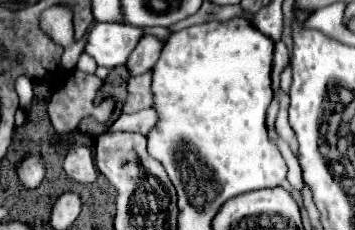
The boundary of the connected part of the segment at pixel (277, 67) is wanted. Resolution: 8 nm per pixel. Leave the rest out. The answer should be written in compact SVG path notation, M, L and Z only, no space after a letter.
M277 41L275 43L275 59L273 59L273 91L277 93L277 87L279 87L279 73L283 71L283 67L289 63L289 51L285 47L283 41Z

